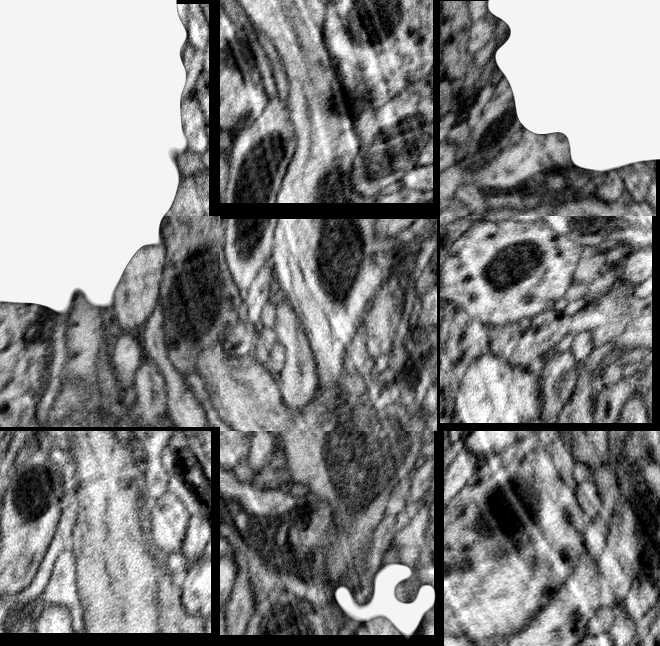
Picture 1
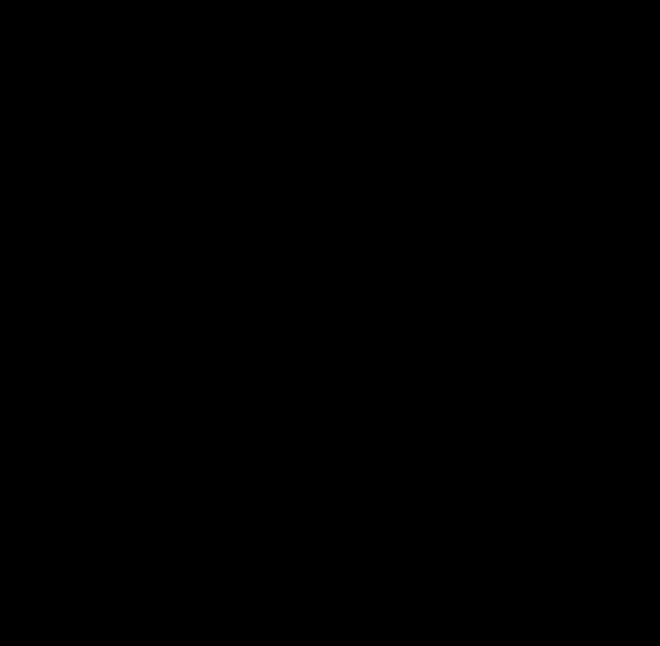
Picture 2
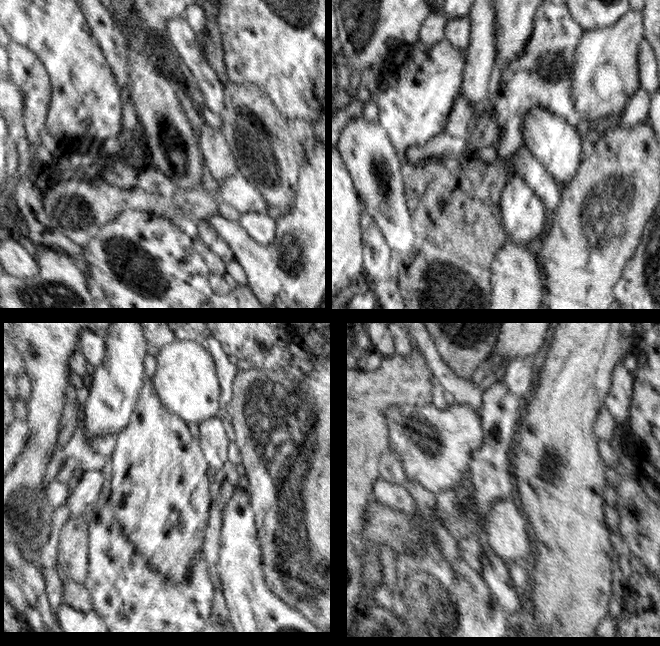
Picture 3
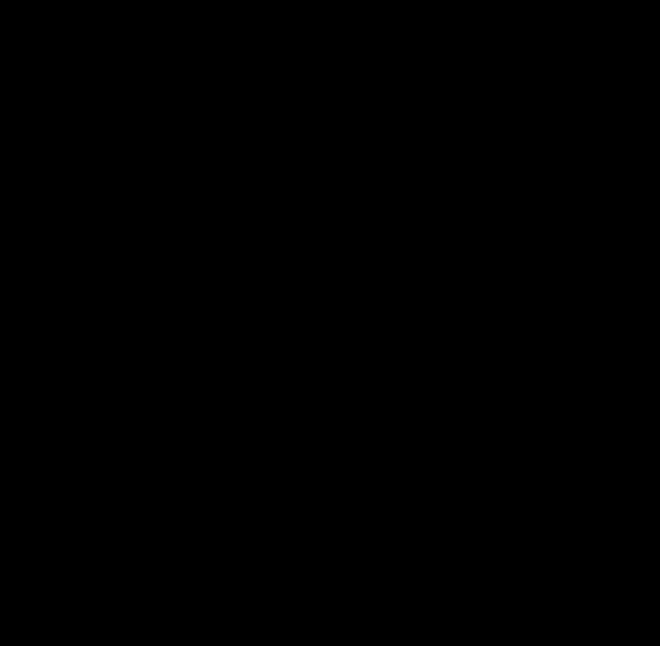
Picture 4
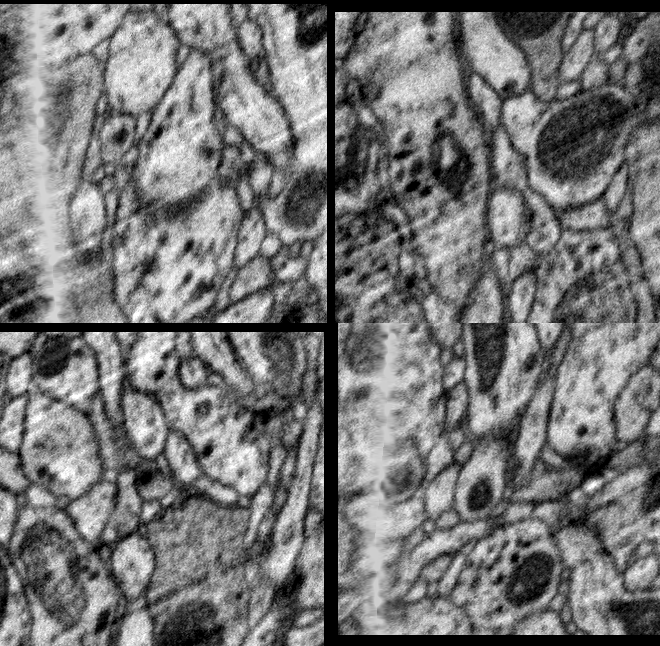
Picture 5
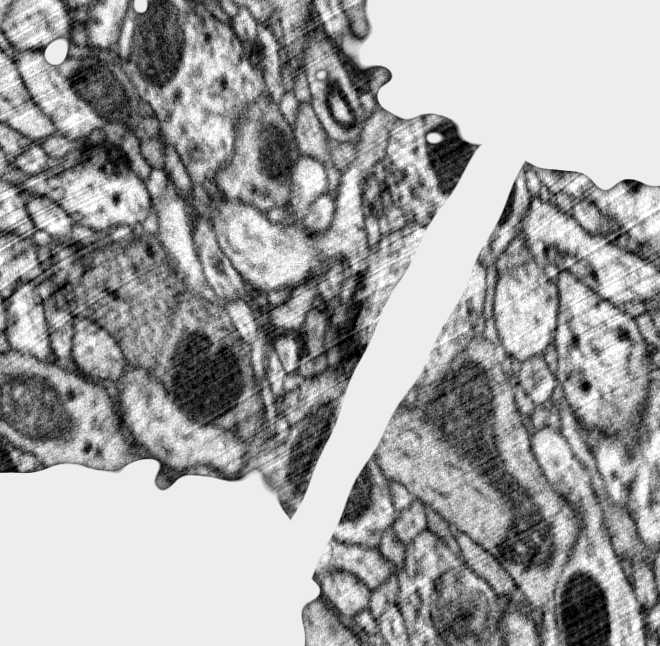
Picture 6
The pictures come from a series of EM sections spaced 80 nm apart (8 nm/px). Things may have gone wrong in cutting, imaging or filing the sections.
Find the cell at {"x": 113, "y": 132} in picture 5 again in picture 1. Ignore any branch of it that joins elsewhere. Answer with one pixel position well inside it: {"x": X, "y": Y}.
{"x": 461, "y": 470}

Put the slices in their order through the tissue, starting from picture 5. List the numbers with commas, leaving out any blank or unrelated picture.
5, 6, 3, 1

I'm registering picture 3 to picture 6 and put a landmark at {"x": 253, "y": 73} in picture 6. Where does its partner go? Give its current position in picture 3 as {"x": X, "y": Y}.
{"x": 227, "y": 73}

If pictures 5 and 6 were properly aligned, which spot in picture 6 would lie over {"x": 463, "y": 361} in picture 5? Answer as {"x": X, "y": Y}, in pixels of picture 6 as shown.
{"x": 246, "y": 21}

